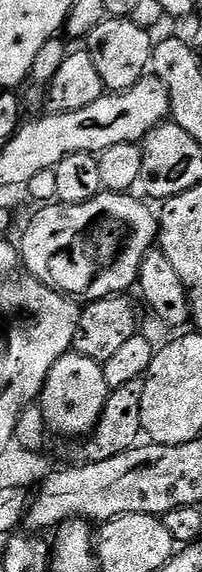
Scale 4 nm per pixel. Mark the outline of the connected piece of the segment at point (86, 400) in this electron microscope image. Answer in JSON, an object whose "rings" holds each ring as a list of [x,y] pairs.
{"rings":[[[71,349],[66,355],[59,357],[55,365],[51,365],[39,396],[46,428],[57,435],[88,436],[97,426],[103,405],[107,405],[109,400],[110,390],[104,366]]]}

